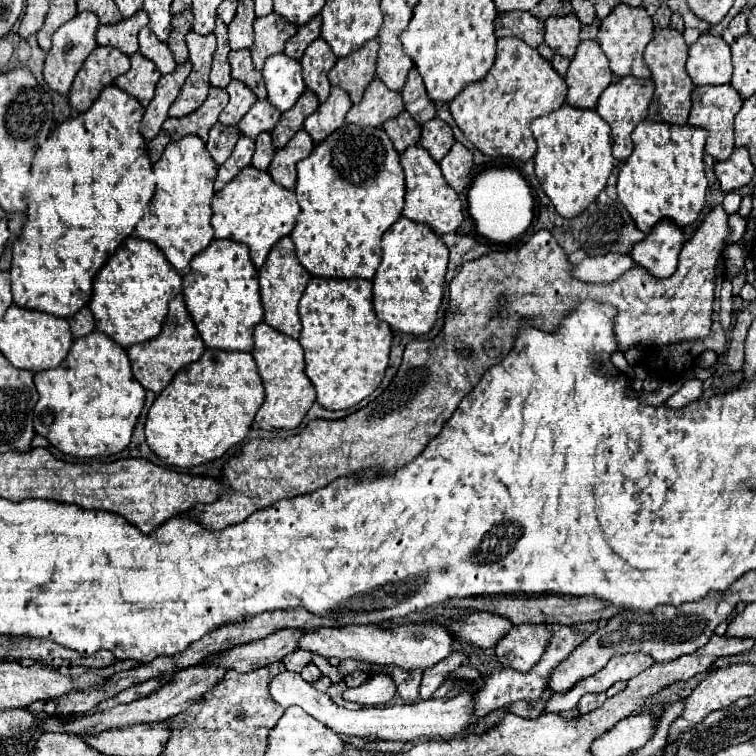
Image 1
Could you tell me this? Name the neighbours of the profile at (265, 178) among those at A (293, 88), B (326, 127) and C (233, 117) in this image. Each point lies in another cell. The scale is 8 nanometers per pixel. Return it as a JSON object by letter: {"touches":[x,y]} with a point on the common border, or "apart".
{"A":"apart","B":"apart","C":"apart"}

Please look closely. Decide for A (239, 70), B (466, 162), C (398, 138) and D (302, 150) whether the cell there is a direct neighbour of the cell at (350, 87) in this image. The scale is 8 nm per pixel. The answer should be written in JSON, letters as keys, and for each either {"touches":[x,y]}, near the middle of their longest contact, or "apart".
{"A":"apart","B":"apart","C":"apart","D":"apart"}

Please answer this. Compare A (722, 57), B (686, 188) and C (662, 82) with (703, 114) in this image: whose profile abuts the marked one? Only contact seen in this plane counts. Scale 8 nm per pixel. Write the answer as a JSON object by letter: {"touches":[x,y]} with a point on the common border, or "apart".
{"A":{"touches":[711,85]},"B":{"touches":[700,127]},"C":{"touches":[691,105]}}

